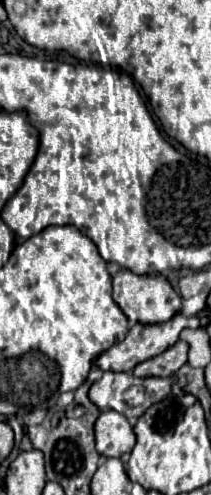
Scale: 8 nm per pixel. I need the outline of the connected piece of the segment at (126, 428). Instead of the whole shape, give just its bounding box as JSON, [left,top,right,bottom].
[95,410,135,458]

